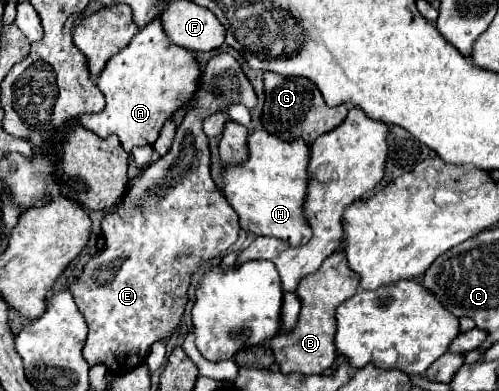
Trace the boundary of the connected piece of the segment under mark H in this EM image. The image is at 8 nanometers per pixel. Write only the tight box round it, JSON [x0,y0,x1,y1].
[224,129,312,245]

